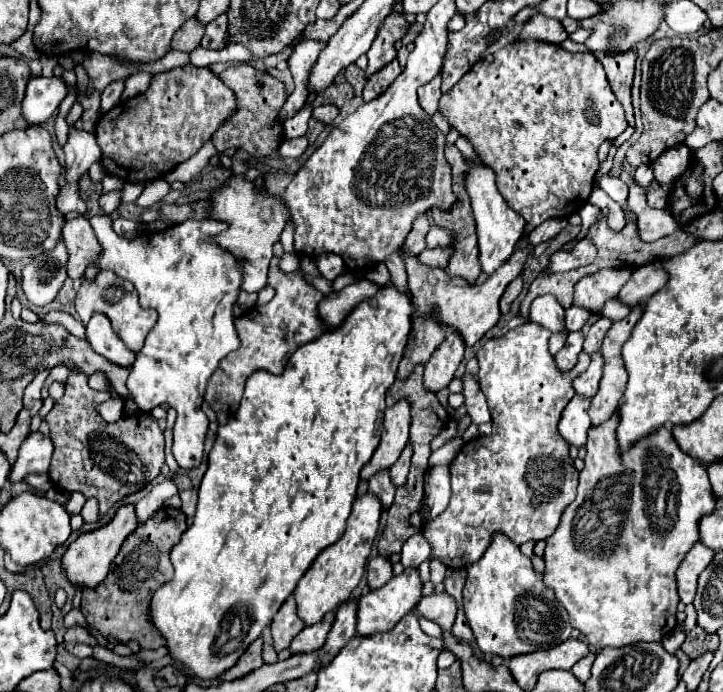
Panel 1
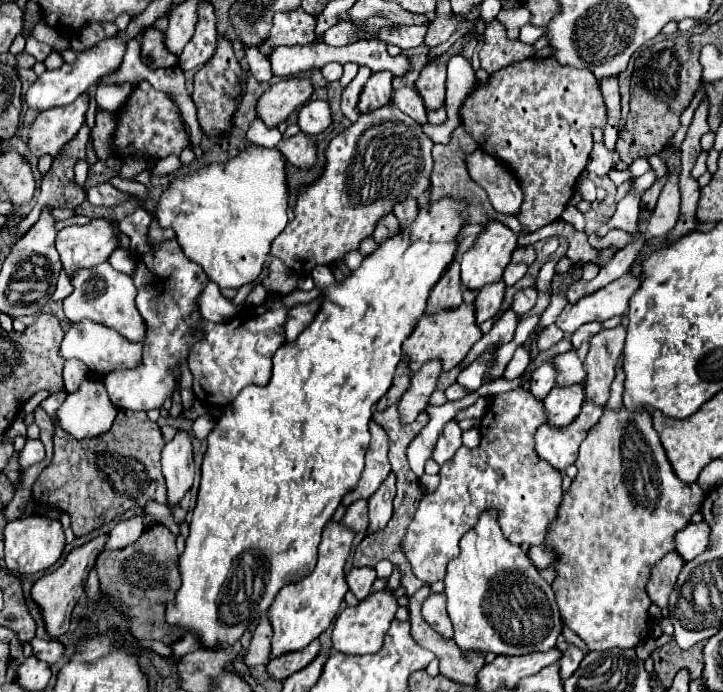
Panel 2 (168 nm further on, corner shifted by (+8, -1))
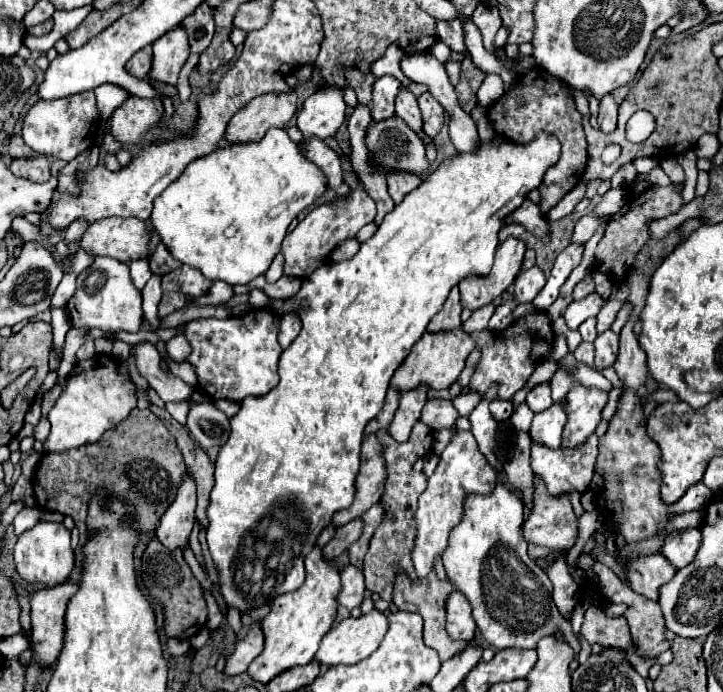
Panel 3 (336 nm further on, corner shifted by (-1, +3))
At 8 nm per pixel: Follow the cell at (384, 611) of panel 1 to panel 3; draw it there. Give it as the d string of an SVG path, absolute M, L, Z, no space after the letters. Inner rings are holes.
M371 610L369 614L361 614L359 618L345 618L341 620L337 626L333 626L329 630L329 634L323 638L321 648L317 650L317 660L325 666L337 666L337 664L357 664L363 658L367 658L369 654L373 654L381 640L385 638L385 630L389 628L389 618L379 612L379 610Z

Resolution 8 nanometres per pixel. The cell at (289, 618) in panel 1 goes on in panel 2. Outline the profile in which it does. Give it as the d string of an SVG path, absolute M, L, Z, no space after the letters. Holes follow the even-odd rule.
M266 618L260 620L260 624L256 626L252 640L250 640L250 648L246 650L246 654L242 656L244 664L254 668L258 664L268 664L268 652L270 652L270 640L272 640L272 626L268 624Z

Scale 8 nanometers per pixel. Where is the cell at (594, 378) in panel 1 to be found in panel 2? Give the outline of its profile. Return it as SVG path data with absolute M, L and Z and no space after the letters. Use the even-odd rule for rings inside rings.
M574 384L568 388L552 388L552 392L544 398L546 422L554 428L564 428L580 414L582 404L584 404L582 386Z

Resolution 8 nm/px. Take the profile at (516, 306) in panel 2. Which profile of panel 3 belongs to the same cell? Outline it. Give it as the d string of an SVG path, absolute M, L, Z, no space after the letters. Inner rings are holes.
M533 266L531 270L523 270L513 284L513 294L517 304L531 304L535 296L543 290L543 286L545 286L545 276L537 266Z

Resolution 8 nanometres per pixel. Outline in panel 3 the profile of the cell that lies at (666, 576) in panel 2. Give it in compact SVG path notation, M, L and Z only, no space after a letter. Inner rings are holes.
M661 552L633 560L631 566L625 568L625 574L631 582L633 592L637 592L649 600L655 600L655 602L659 596L659 588L663 584L667 584L675 572L677 572L677 568L673 564L669 564L669 560Z

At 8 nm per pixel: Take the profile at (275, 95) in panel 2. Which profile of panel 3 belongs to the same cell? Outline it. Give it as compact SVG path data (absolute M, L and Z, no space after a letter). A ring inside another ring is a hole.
M271 92L257 96L245 108L241 108L227 124L227 140L231 142L255 142L265 136L269 128L285 128L297 112L295 92Z

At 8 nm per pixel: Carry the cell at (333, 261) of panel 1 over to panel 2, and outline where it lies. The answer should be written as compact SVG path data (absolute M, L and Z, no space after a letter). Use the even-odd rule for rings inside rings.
M440 198L436 202L428 202L426 206L418 208L416 220L406 230L400 230L396 236L392 236L392 238L384 240L382 244L378 244L378 248L370 256L366 256L362 260L362 264L356 270L352 270L344 280L336 280L328 266L320 266L318 270L314 270L312 272L314 288L318 288L322 292L320 308L318 308L314 320L304 328L304 332L294 342L287 342L282 345L282 348L276 350L276 354L274 354L274 372L272 372L272 378L270 378L268 386L246 386L236 396L236 400L226 406L222 418L216 422L214 432L208 434L208 450L206 450L204 462L202 462L202 482L200 482L200 490L198 490L198 502L196 502L196 508L194 508L192 524L190 524L190 536L186 540L186 550L180 556L182 586L176 592L176 604L170 604L168 610L166 610L166 620L170 624L178 624L178 626L186 628L188 632L198 632L202 636L202 648L216 650L216 648L222 648L226 644L238 642L242 632L248 628L248 624L270 608L274 596L280 592L282 586L302 580L316 566L318 544L320 544L322 530L324 530L326 522L332 518L334 510L340 506L342 496L356 488L356 484L360 480L360 474L364 470L364 452L366 452L366 446L368 446L368 440L370 440L368 422L372 418L372 406L390 388L394 370L396 370L398 362L402 360L402 342L410 336L410 332L416 328L416 322L426 312L426 302L428 302L430 290L440 280L444 270L452 264L454 252L458 248L458 238L460 238L460 232L462 232L464 226L466 226L464 204L460 200ZM244 552L254 552L258 558L262 558L268 564L268 572L266 572L262 588L236 588L236 586L230 586L230 578L232 578L232 572L234 572L234 562L238 562Z

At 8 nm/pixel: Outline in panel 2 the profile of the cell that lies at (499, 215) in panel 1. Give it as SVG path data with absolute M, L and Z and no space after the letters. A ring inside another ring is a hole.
M488 222L478 236L472 250L460 258L462 286L468 290L480 290L488 284L502 280L504 268L510 264L516 250L516 234L500 222Z

